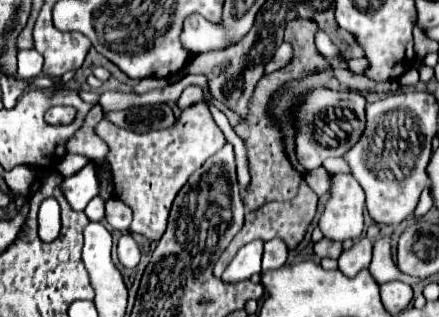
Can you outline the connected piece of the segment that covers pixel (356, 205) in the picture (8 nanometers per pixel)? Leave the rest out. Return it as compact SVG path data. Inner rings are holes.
M350 173L330 177L330 199L320 215L318 227L334 241L356 239L364 229L364 191Z

